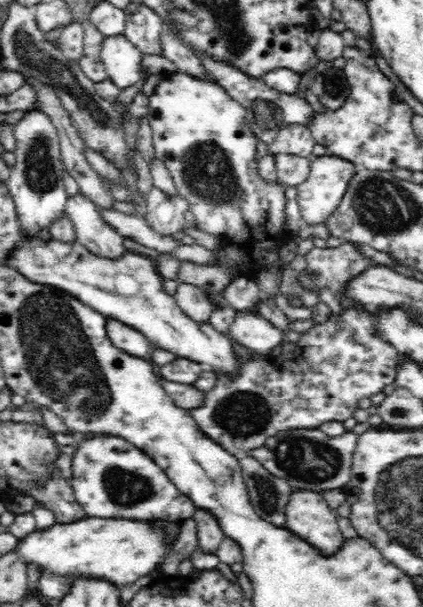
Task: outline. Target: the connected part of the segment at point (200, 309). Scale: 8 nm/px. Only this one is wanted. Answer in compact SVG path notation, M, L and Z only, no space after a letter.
M178 282L176 293L173 295L176 304L194 320L208 321L213 308L208 302L207 295L198 284Z

